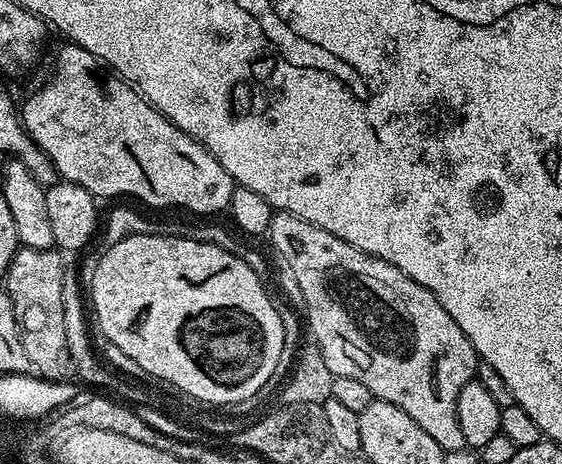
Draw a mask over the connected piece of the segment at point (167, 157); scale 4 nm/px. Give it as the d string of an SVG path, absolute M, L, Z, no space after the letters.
M65 42L62 45L62 48L57 52L57 57L53 60L53 73L26 98L25 105L22 103L19 108L21 122L24 124L26 132L37 143L39 150L43 150L43 154L47 154L47 158L51 158L58 177L62 180L70 180L79 186L83 186L83 190L87 190L98 198L104 198L104 196L129 198L125 196L134 196L135 199L142 200L145 204L150 204L153 207L150 209L153 210L165 210L161 208L186 208L189 212L224 213L231 202L231 194L235 185L231 174L227 174L227 170L223 170L223 166L217 159L198 140L191 138L183 130L179 130L179 126L175 126L162 112L155 110L155 106L151 106L148 100L136 88L126 84L124 80L113 74L108 74L109 76L105 76L100 80L97 77L99 61L95 54L83 50L83 46L79 46L78 44Z

